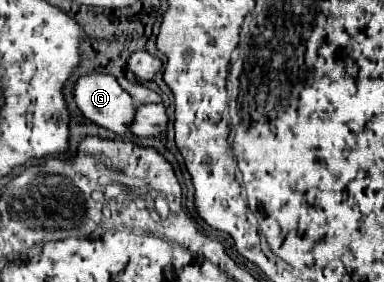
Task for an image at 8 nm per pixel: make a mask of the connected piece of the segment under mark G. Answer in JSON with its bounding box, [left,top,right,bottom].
[73,73,135,135]

